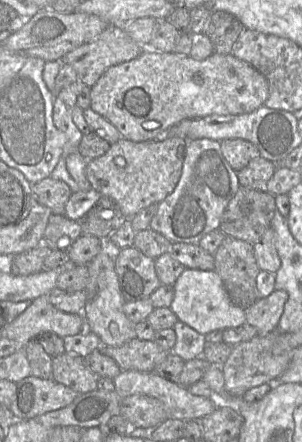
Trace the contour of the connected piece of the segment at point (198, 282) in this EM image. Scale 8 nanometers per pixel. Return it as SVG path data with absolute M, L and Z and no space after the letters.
M185 269L173 284L174 298L170 309L179 321L202 335L215 330L236 329L246 323L245 310L228 297L220 276L213 271Z

